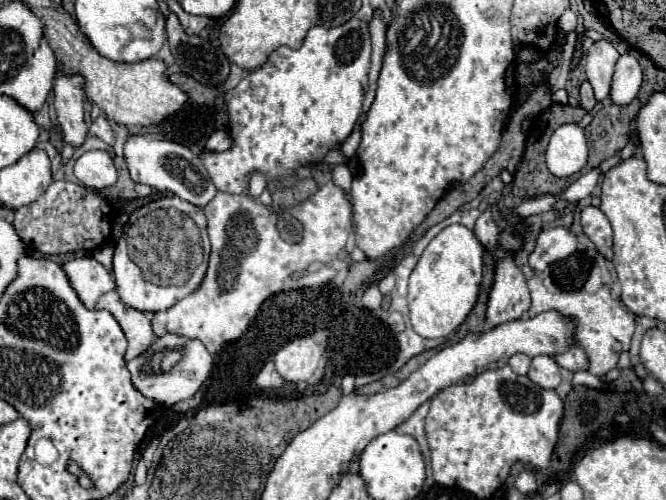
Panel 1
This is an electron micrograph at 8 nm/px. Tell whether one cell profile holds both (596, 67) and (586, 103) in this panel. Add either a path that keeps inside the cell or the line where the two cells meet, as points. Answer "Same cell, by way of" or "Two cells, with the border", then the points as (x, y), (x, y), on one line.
Two cells, with the border (586, 80), (589, 81), (589, 83), (591, 83), (591, 85), (593, 86), (594, 94), (598, 102)

